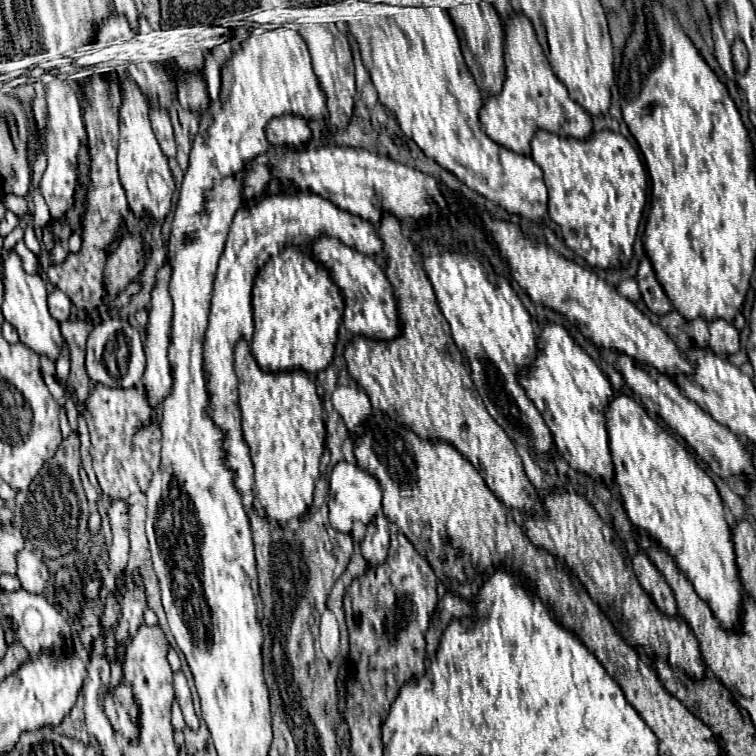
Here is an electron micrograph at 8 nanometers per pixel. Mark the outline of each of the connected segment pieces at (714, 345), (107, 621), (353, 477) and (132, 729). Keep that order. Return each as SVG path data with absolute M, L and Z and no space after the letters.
M716 318L712 322L708 322L708 330L710 330L710 340L708 340L708 346L716 352L722 352L722 354L734 354L738 352L740 348L740 342L738 342L738 330L734 324L722 320L722 318Z
M110 594L110 596L106 598L106 604L104 604L102 628L104 628L104 630L110 628L112 624L116 624L116 620L118 620L118 602L116 602L116 598Z
M342 460L330 472L328 508L330 508L332 528L336 528L338 532L350 532L356 520L368 524L382 510L382 488L370 472L362 470L358 464L350 464Z
M120 682L116 688L106 692L104 712L116 734L126 740L134 740L138 736L138 706L128 684Z

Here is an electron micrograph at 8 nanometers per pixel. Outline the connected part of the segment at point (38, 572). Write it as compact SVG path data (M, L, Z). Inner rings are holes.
M22 550L18 554L18 580L24 590L32 594L44 594L50 580L50 570L42 560L42 554L36 550Z

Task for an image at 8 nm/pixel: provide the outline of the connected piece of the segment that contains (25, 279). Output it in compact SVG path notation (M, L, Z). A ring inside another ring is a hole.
M10 252L4 258L4 306L2 306L4 318L18 330L20 342L24 346L28 346L38 356L58 360L66 342L60 334L58 322L48 312L46 296L48 296L48 292L46 292L46 286L44 286L42 278L38 274L26 274L22 270L20 258L14 252Z

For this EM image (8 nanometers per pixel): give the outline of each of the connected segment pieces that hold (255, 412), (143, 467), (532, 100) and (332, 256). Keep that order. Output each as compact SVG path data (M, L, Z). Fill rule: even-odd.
M240 340L234 350L234 372L240 382L238 390L244 440L256 468L256 496L266 518L270 522L276 520L278 526L286 526L288 520L304 516L312 506L326 434L322 400L316 394L314 382L302 370L282 374L260 370L244 340Z
M96 384L86 400L86 424L90 430L90 454L94 460L94 472L100 488L110 498L128 498L132 492L146 492L150 476L160 464L160 428L136 428L152 416L152 408L146 404L144 392L138 388L120 390Z
M514 14L504 24L506 34L506 82L500 94L490 96L482 110L480 110L480 122L482 130L500 146L530 156L530 142L536 134L536 130L552 132L560 138L576 138L576 140L588 140L592 136L592 118L590 114L568 96L566 86L556 78L542 46L536 40L534 28L530 20L522 14Z
M328 236L316 238L310 244L308 252L312 260L326 266L332 282L340 288L340 294L346 302L342 316L346 330L350 330L354 336L368 336L376 340L392 340L400 334L400 322L398 322L398 310L392 286L386 280L384 270L374 262L372 256L348 248L338 238L328 238Z

